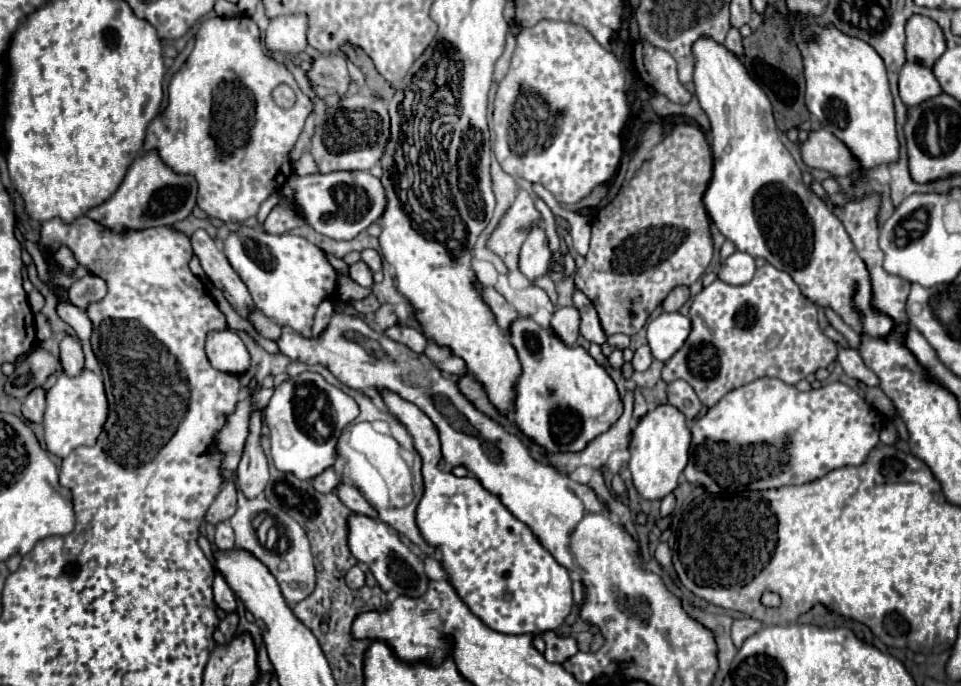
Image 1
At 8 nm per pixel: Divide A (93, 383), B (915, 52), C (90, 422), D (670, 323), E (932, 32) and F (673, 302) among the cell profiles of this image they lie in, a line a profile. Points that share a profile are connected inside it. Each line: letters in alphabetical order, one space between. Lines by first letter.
A C
B E
D
F

